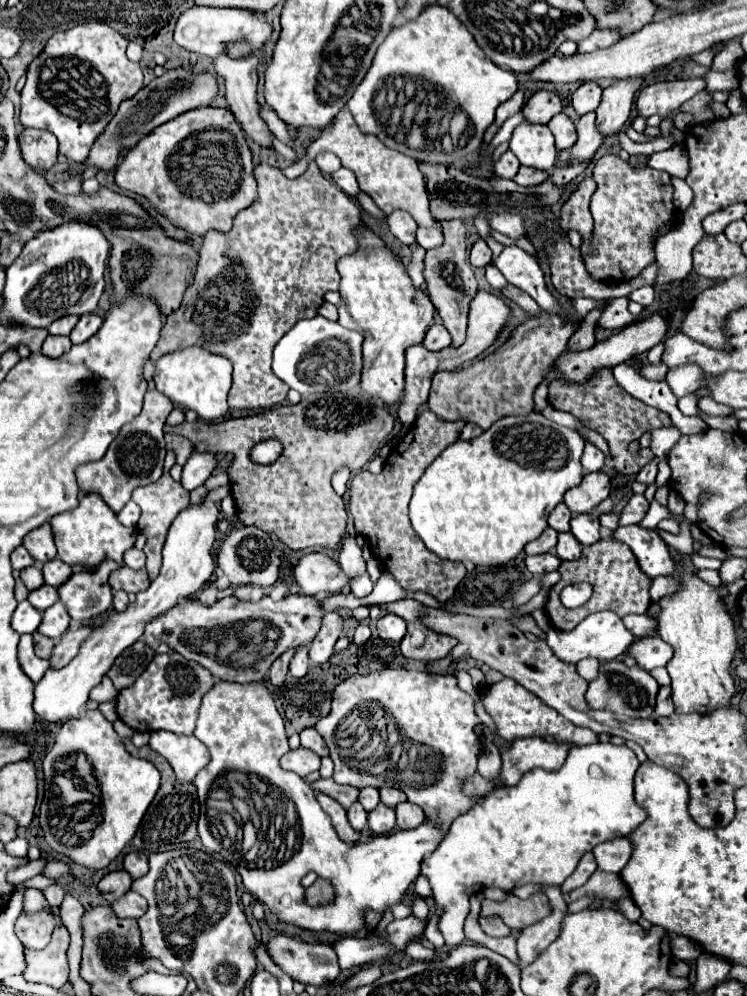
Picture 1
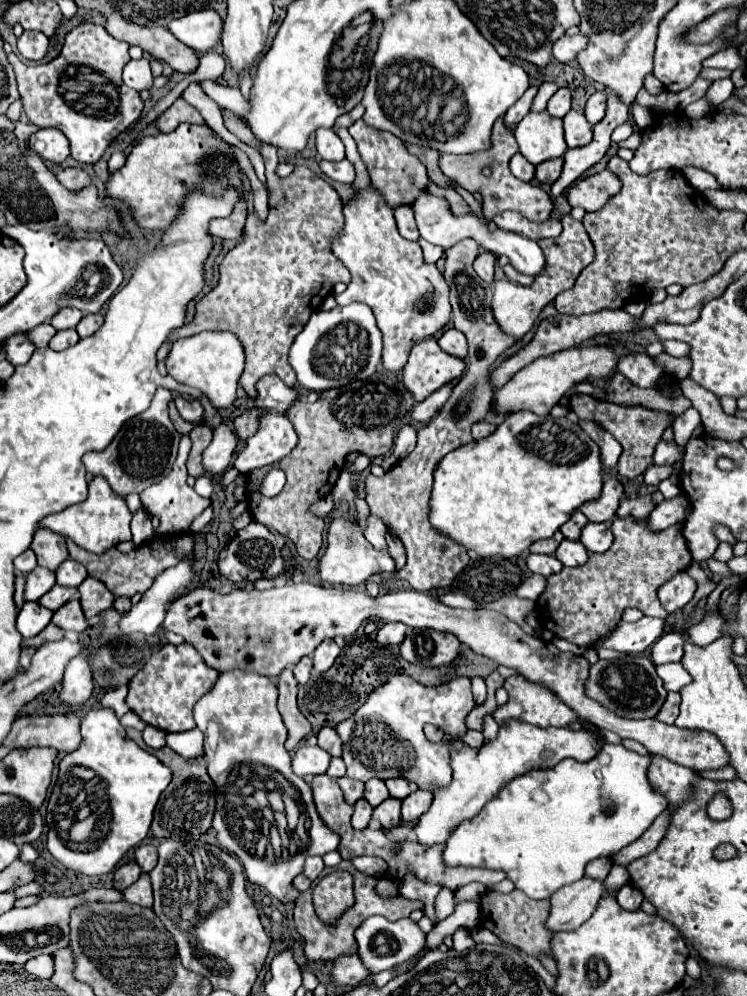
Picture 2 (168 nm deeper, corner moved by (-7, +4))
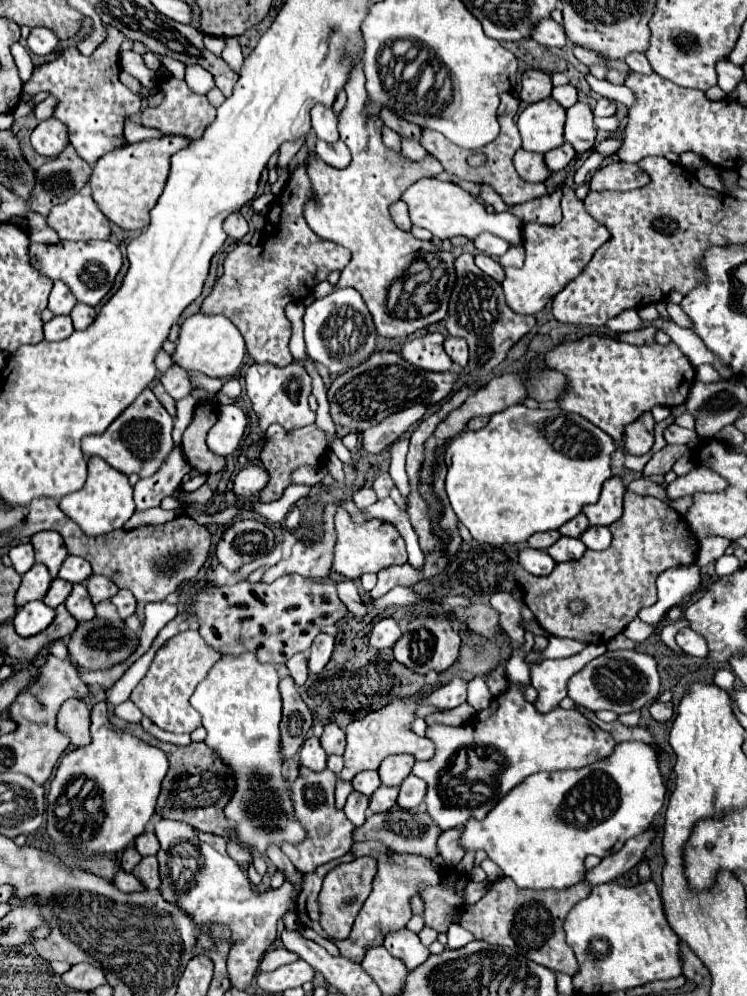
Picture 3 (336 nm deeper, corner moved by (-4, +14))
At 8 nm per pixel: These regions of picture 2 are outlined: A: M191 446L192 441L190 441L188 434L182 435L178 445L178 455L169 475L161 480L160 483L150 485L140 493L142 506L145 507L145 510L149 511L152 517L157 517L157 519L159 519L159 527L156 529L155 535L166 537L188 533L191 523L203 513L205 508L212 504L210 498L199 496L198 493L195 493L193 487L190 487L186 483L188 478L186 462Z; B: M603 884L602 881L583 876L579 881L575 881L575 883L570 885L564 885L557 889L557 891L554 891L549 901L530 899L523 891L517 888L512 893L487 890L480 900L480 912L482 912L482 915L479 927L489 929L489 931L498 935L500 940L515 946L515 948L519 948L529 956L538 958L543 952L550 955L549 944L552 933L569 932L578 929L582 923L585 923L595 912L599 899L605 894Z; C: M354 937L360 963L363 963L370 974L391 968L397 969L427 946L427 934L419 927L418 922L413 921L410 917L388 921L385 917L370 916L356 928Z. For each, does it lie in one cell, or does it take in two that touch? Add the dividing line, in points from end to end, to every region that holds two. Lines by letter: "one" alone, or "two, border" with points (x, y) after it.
A: one
B: two, border (549, 901), (543, 925), (552, 932)
C: one

